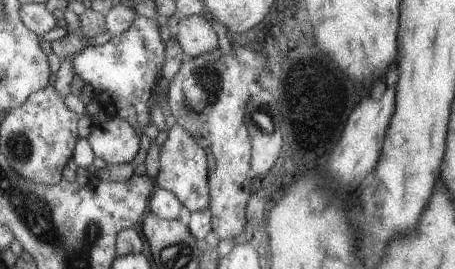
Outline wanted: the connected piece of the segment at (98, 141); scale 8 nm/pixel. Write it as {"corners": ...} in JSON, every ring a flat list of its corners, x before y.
{"corners":[[111,118,95,124,88,142,94,156,106,164,128,164,140,151,140,137,130,122,123,118]]}

